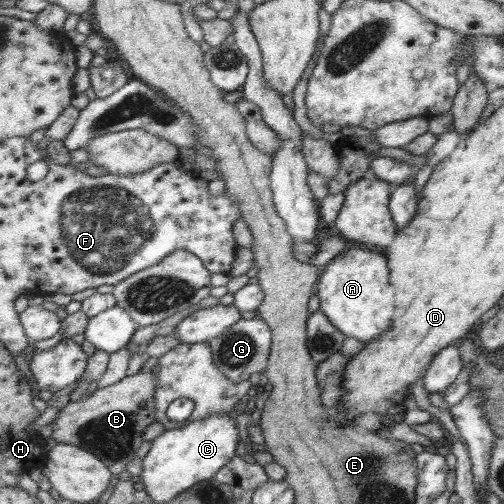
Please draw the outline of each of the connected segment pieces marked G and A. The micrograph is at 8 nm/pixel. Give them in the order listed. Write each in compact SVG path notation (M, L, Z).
M254 318L243 320L230 326L226 332L209 340L210 350L214 364L234 382L248 381L254 372L262 372L268 366L269 352L271 349L271 330L266 322Z
M356 246L346 255L332 258L324 267L326 271L318 276L316 285L319 311L329 322L346 337L363 343L386 334L394 317L395 298L392 285L388 284L389 260L382 251L362 250Z

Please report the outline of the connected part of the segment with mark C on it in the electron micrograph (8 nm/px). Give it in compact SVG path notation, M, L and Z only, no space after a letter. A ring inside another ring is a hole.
M214 413L210 417L177 429L165 430L151 441L150 451L142 460L140 474L144 489L152 501L166 503L194 484L210 480L230 460L236 458L240 432L233 414Z

